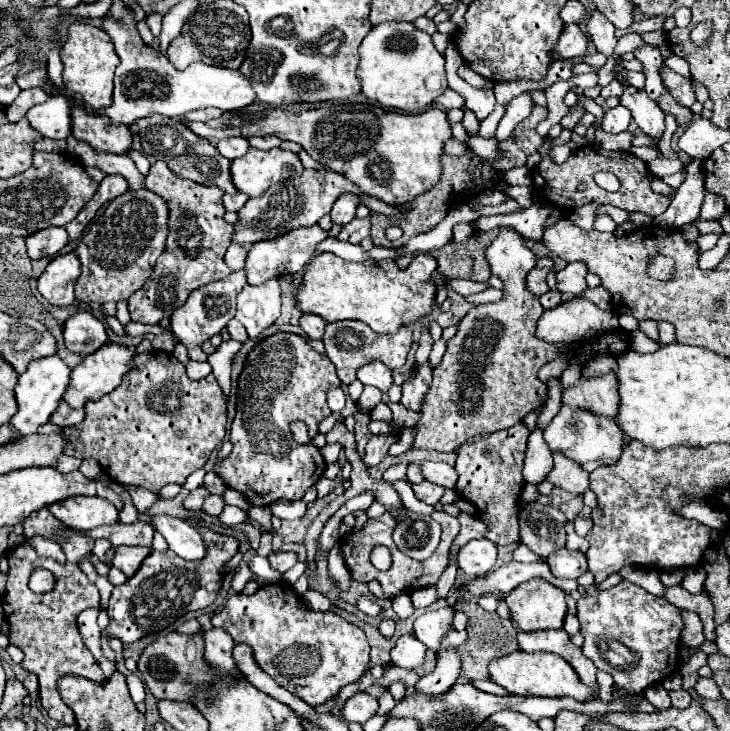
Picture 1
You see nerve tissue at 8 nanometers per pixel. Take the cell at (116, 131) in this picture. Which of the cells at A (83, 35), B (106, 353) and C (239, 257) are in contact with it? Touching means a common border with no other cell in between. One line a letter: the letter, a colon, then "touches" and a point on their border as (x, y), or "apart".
A: touches (88, 107)
B: apart
C: apart

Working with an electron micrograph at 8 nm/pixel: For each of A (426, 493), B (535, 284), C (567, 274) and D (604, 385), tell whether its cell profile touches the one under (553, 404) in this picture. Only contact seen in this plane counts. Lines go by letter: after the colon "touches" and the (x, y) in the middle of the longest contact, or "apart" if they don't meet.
A: apart
B: apart
C: apart
D: touches (561, 396)

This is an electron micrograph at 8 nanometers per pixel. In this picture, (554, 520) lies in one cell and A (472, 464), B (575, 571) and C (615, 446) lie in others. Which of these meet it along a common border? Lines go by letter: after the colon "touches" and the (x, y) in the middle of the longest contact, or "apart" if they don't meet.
A: touches (518, 525)
B: touches (555, 550)
C: apart

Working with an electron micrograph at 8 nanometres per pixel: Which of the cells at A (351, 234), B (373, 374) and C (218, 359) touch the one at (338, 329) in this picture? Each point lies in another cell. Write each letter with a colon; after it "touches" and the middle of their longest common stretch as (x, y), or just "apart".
A: apart
B: touches (372, 360)
C: apart

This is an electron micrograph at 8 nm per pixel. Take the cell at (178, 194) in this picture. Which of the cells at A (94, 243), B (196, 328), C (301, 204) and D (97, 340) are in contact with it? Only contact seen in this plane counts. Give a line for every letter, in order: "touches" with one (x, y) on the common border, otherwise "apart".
A: touches (165, 239)
B: touches (198, 288)
C: touches (233, 233)
D: apart

